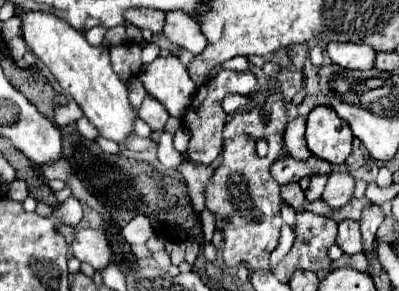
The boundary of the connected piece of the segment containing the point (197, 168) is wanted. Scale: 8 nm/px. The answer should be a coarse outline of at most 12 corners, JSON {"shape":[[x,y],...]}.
{"shape":[[184,163],[180,173],[188,183],[195,212],[205,209],[205,189],[214,167]]}

